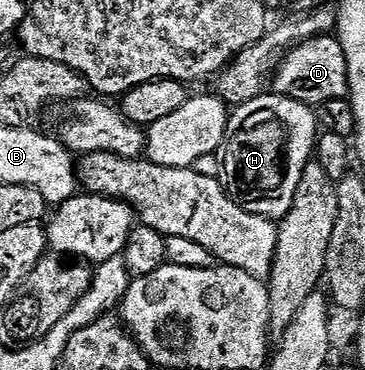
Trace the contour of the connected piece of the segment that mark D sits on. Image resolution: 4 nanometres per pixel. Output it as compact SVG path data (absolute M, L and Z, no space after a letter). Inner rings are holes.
M331 33L317 35L293 47L275 69L273 91L293 101L301 101L312 109L322 107L325 101L348 98L349 69L345 61L345 49L341 49L338 38Z

